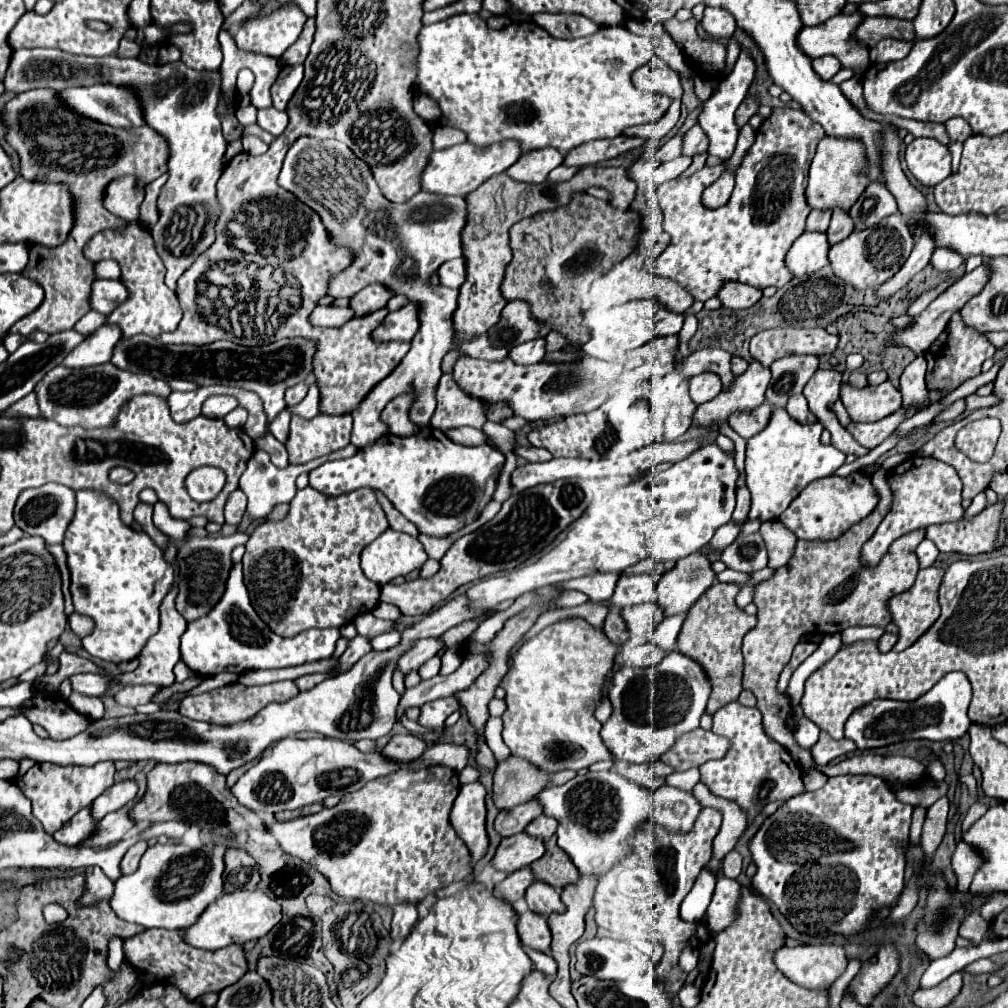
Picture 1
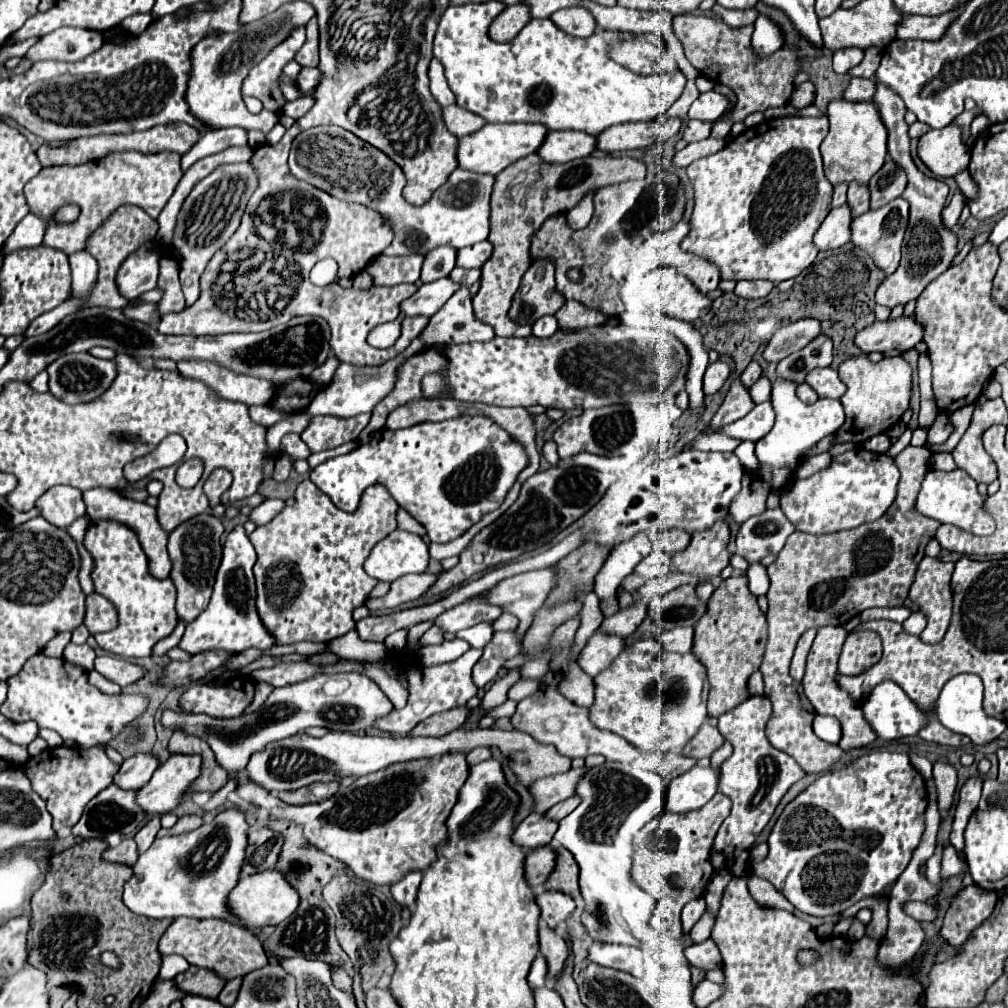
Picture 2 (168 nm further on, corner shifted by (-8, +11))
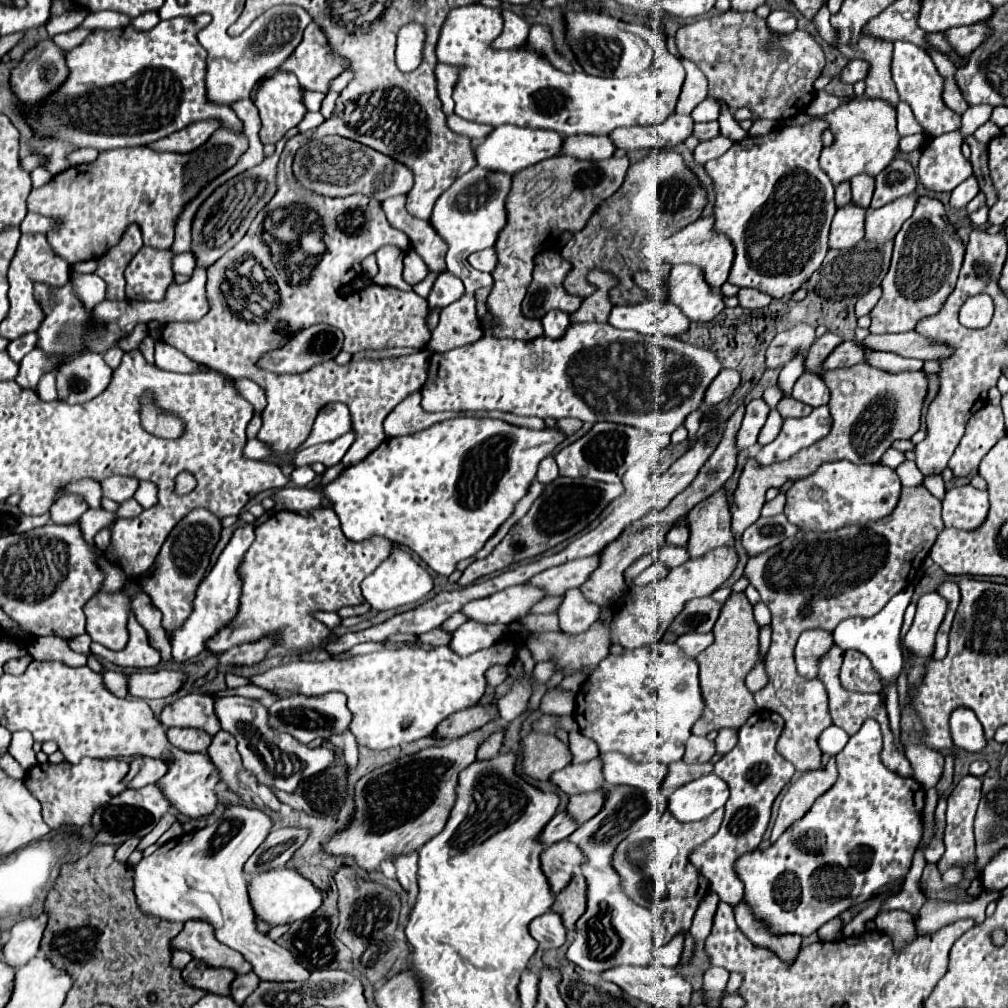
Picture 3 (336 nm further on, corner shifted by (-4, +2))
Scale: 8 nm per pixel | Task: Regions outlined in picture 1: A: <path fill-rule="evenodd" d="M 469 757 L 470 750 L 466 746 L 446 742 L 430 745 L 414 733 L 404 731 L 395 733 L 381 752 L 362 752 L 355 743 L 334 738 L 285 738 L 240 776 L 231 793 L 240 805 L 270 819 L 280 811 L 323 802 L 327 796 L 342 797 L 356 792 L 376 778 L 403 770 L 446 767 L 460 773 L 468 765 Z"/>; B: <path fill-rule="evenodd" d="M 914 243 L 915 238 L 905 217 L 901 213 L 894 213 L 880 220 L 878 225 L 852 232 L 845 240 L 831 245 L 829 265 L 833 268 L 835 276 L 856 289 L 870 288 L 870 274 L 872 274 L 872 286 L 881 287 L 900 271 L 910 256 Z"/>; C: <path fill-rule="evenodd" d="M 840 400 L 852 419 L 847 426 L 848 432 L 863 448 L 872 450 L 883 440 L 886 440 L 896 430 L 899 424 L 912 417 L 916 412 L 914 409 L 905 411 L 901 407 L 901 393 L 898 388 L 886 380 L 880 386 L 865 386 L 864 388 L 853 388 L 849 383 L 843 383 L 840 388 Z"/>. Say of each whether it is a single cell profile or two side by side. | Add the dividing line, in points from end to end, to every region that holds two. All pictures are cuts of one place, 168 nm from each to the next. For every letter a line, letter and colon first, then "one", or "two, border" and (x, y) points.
A: two, border (429, 745), (420, 755), (403, 762), (398, 762), (380, 753)
B: one
C: two, border (901, 407), (892, 414), (877, 421), (852, 422)

